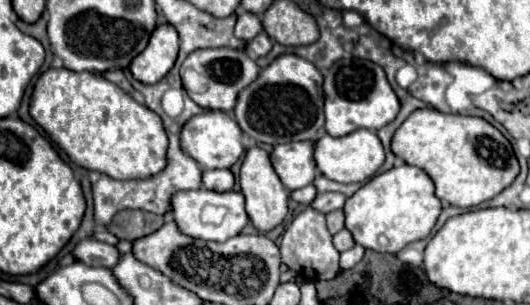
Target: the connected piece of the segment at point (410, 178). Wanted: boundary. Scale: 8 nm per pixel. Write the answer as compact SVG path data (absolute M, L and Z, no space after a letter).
M399 164L389 172L373 176L359 188L345 204L345 228L353 234L355 242L375 252L397 254L407 244L427 238L443 210L441 200L435 196L433 180L417 166Z

